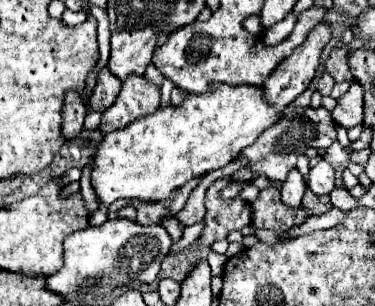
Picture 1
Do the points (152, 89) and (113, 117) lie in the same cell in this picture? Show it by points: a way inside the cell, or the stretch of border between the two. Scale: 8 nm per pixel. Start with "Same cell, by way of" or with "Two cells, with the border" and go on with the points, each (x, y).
Same cell, by way of (119, 101)

